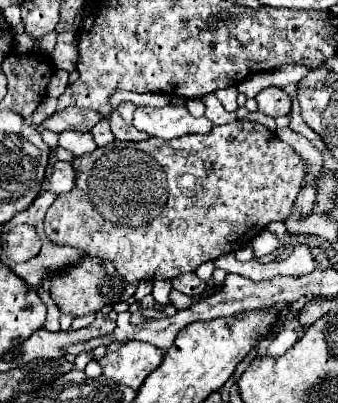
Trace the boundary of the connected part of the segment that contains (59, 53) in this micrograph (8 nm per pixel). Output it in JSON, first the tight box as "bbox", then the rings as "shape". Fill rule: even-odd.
{"bbox":[53,31,79,71],"shape":[[[63,31],[57,33],[57,45],[53,49],[53,61],[59,69],[75,71],[79,61],[79,49],[77,49],[77,33],[75,31]]]}

